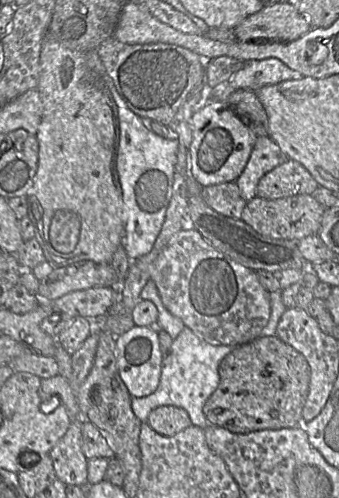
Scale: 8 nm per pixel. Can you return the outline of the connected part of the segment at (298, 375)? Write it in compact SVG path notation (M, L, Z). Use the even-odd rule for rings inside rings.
M276 335L236 346L219 365L220 382L203 411L208 425L234 433L292 428L303 424L311 370L303 354Z

